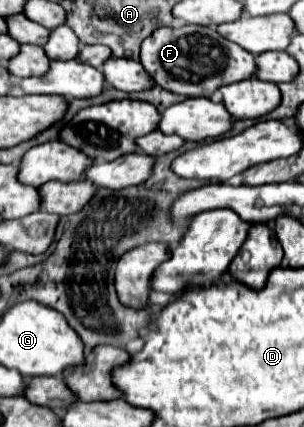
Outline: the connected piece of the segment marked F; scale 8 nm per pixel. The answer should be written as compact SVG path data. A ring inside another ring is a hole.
M181 26L157 28L141 46L141 64L149 76L165 90L183 96L211 96L217 88L255 76L255 56L235 42L219 36L209 26Z

